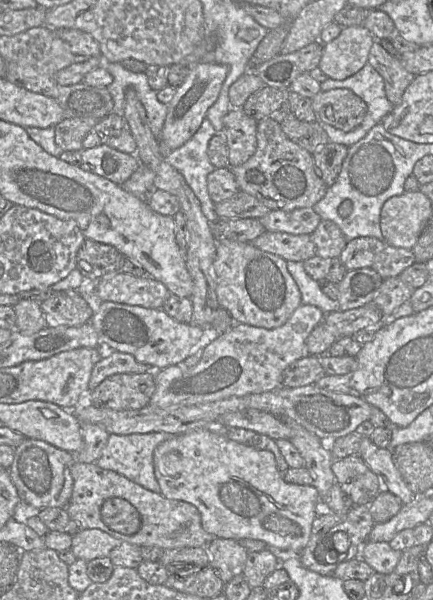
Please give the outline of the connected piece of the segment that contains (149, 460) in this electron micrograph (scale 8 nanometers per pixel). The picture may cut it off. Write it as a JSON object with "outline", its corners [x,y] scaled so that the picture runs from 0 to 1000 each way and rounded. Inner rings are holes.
{"outline":[[[386,720],[254,723],[219,773],[236,782],[266,785],[365,823],[372,815],[356,790],[353,755],[365,742],[397,727]]]}

